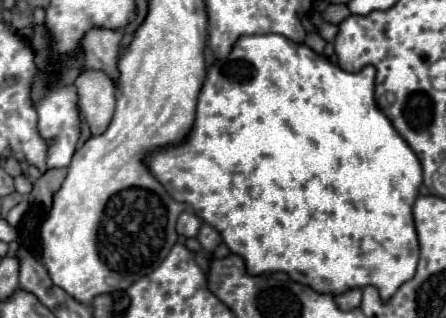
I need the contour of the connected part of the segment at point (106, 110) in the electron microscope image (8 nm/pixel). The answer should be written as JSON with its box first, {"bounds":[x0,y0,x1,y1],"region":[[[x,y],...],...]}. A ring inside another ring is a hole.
{"bounds":[77,71,115,135],"region":[[[85,71],[77,81],[79,107],[89,123],[91,135],[101,135],[115,111],[115,85],[101,71]]]}

